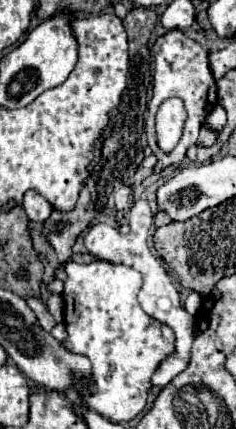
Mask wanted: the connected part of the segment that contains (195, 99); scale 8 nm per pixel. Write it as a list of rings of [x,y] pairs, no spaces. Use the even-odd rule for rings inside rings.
[[[172,29],[168,31],[166,35],[158,37],[158,41],[154,43],[154,95],[148,103],[148,121],[146,121],[146,135],[148,135],[148,145],[152,149],[152,153],[158,157],[158,163],[154,167],[154,173],[162,173],[164,169],[168,169],[170,165],[176,165],[176,163],[182,163],[186,159],[186,151],[196,143],[198,139],[198,133],[200,133],[200,127],[204,125],[206,117],[210,115],[210,111],[216,107],[218,103],[218,97],[216,97],[216,79],[210,71],[210,63],[208,63],[208,49],[204,45],[200,45],[198,41],[190,39],[186,33],[182,33],[180,29]],[[168,97],[180,97],[188,109],[188,119],[186,119],[186,125],[184,125],[184,135],[180,139],[180,143],[176,145],[174,151],[166,153],[160,151],[156,147],[156,137],[154,137],[154,115],[158,111],[158,105],[168,99]]]

